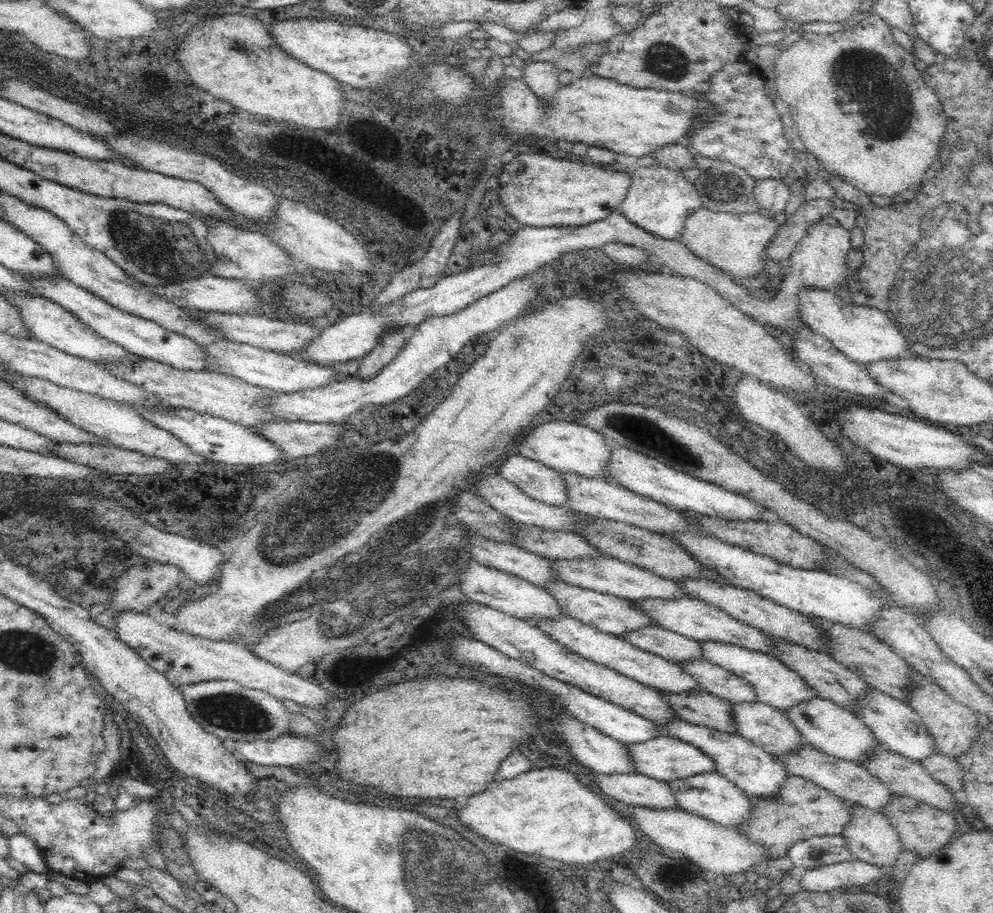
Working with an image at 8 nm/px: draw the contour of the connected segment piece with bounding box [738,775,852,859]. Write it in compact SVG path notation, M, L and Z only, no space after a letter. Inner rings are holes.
M790 775L781 786L778 800L763 800L752 797L751 819L744 823L739 832L750 840L767 848L767 858L777 859L787 854L788 848L804 838L824 835L840 835L852 817L852 807L829 790L811 780Z

